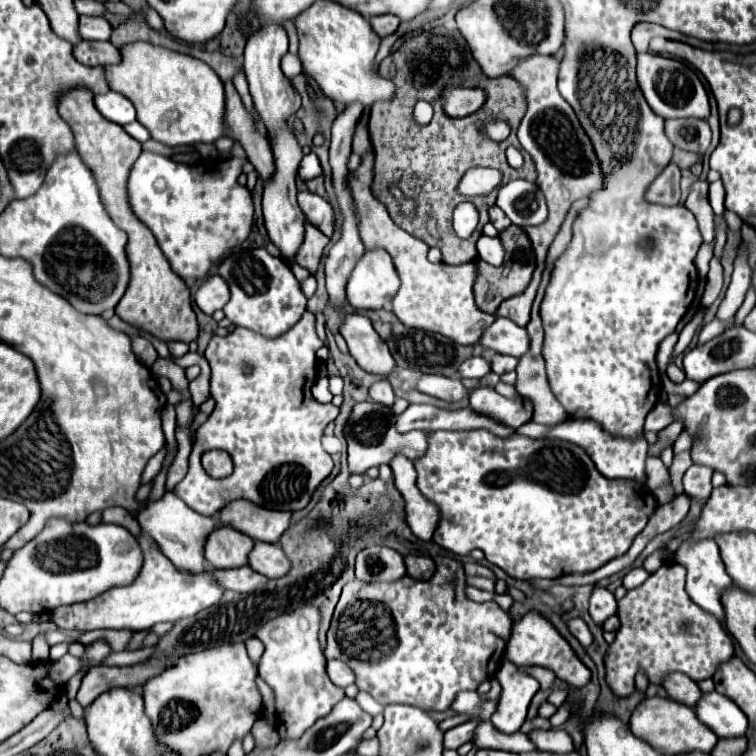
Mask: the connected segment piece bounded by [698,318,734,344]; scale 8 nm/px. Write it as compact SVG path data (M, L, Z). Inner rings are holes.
M714 318L712 322L708 322L704 328L702 328L702 332L698 334L698 344L704 344L704 342L708 342L708 340L712 340L714 336L718 336L718 334L722 334L726 328L730 328L734 324L734 318L732 320L728 320L728 322L722 322L722 320L718 320L718 318Z

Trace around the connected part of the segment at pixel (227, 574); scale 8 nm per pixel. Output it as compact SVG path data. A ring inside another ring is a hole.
M250 566L222 570L222 572L214 570L212 574L214 574L214 578L218 578L218 582L222 582L222 588L234 590L234 592L256 592L256 590L264 588L268 582L266 576L254 574L254 570Z

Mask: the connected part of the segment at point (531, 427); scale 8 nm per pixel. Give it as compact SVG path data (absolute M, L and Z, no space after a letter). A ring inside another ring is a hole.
M526 422L526 424L520 426L516 432L518 432L518 434L524 434L524 436L530 436L530 438L542 438L546 430L548 430L546 426L540 426L540 424L536 424L536 422Z

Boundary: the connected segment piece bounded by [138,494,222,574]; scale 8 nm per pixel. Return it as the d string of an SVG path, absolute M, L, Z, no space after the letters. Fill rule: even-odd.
M166 494L162 500L152 502L150 506L144 506L144 510L138 510L138 522L142 530L152 534L160 550L174 562L174 566L178 566L180 570L194 572L194 574L206 570L206 558L204 558L206 540L216 528L222 526L220 518L202 516L186 508L186 504L180 498L174 498L172 494Z

